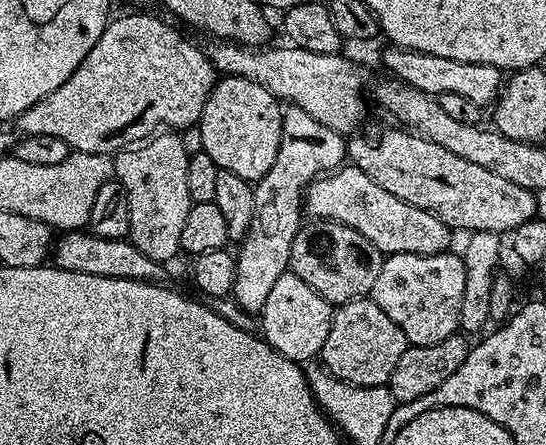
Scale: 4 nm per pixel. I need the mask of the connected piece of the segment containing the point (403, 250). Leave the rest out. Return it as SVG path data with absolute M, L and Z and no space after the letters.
M352 164L314 178L304 190L304 210L311 214L311 219L338 222L360 232L383 256L441 254L451 249L452 231L435 214L400 200L400 196L392 196L392 192L384 192L380 184L372 184L372 180Z

